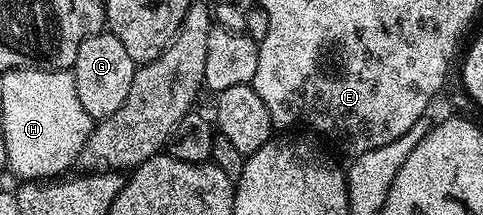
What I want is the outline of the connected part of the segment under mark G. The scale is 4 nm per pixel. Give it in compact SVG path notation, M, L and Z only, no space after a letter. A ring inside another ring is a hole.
M107 29L99 35L86 37L86 41L78 45L76 64L70 70L78 89L78 101L82 101L82 109L86 109L91 119L99 121L122 109L122 101L126 101L126 93L130 93L137 66L130 53L126 53L122 41Z

